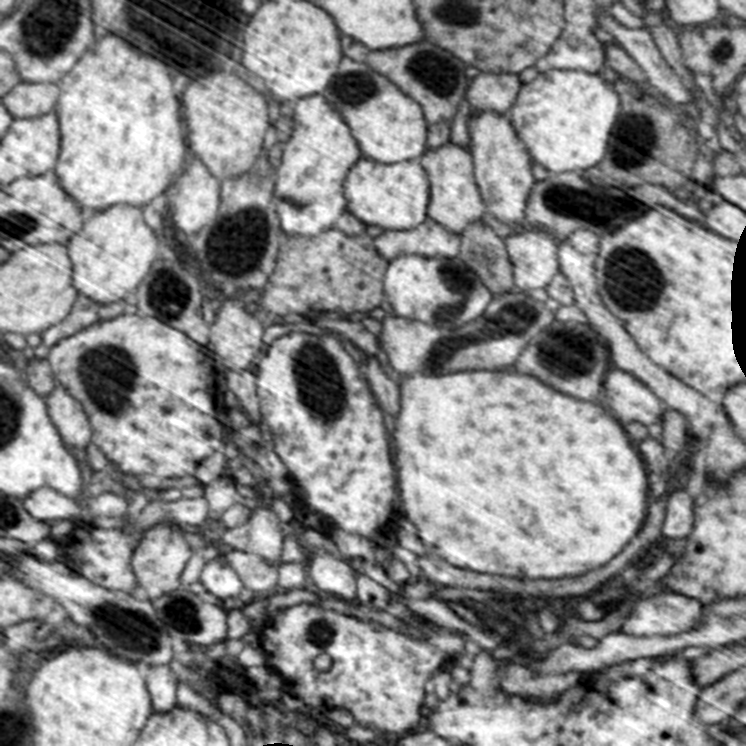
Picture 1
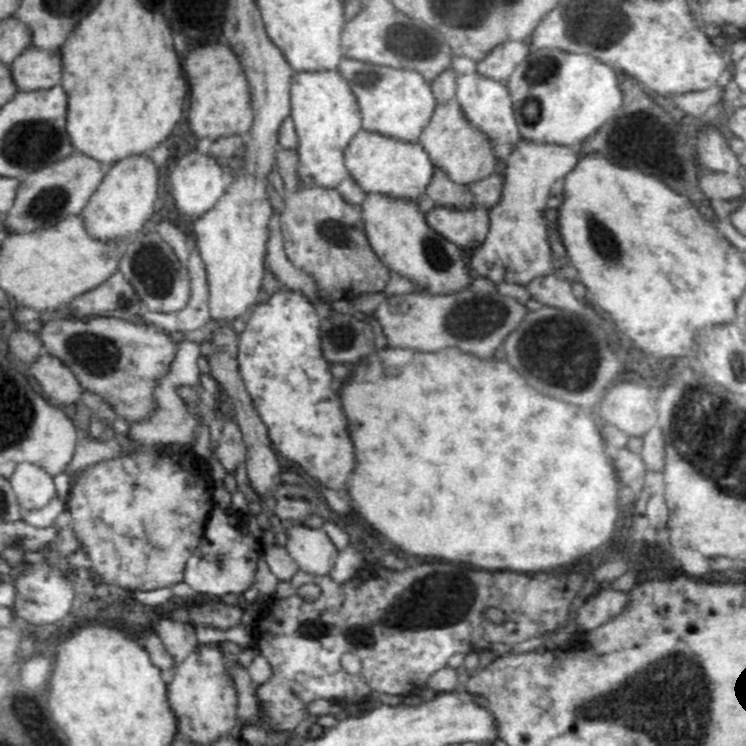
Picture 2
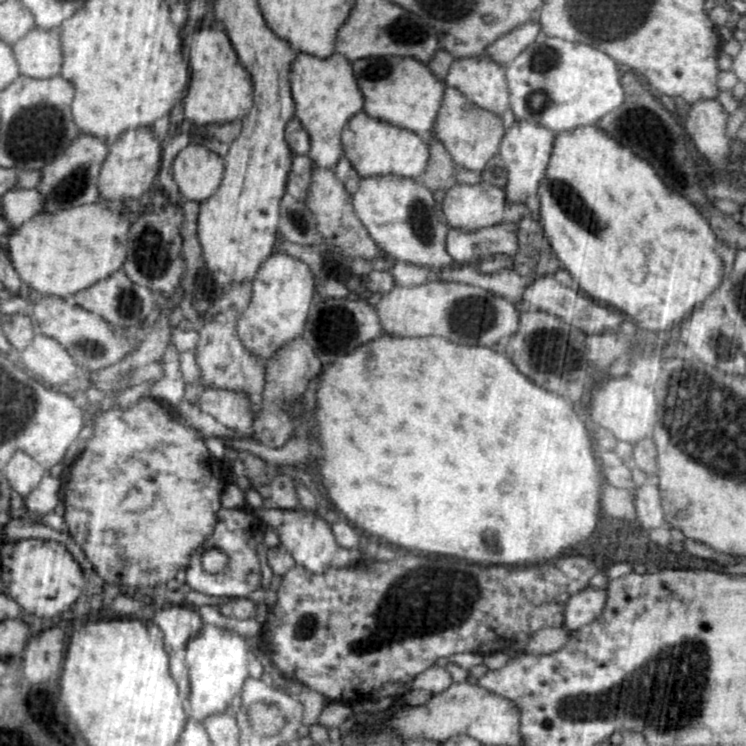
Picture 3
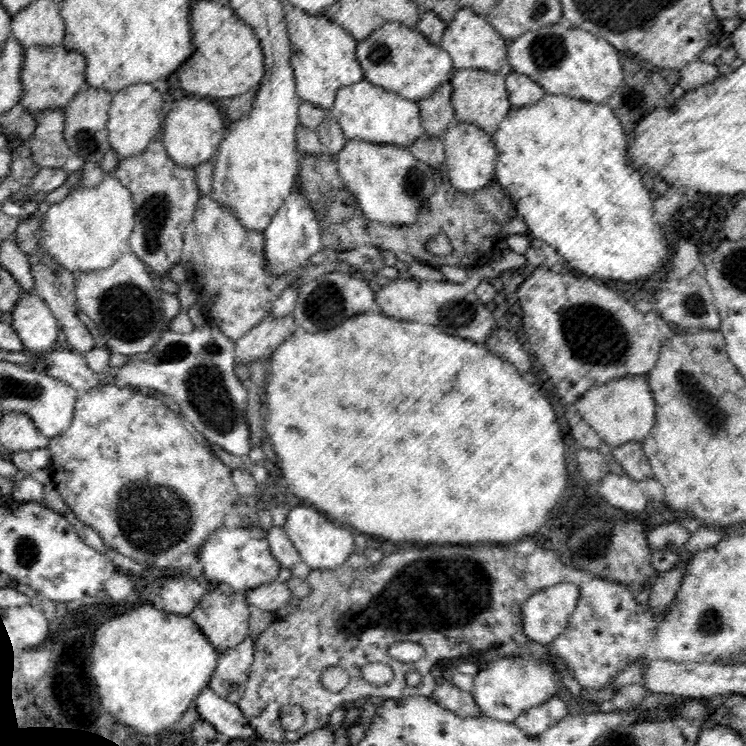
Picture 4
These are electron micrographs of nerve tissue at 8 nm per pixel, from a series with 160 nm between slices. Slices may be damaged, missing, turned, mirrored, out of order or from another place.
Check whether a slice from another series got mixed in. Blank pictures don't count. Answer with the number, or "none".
none

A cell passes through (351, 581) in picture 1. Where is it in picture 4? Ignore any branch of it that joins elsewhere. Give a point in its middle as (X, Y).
(323, 546)

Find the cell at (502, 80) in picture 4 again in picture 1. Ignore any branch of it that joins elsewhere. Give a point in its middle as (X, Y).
(455, 201)

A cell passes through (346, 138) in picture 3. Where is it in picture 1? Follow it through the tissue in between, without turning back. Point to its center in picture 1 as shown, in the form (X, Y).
(395, 196)

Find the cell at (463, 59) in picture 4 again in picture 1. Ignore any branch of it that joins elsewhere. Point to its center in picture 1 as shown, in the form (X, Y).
(502, 164)

